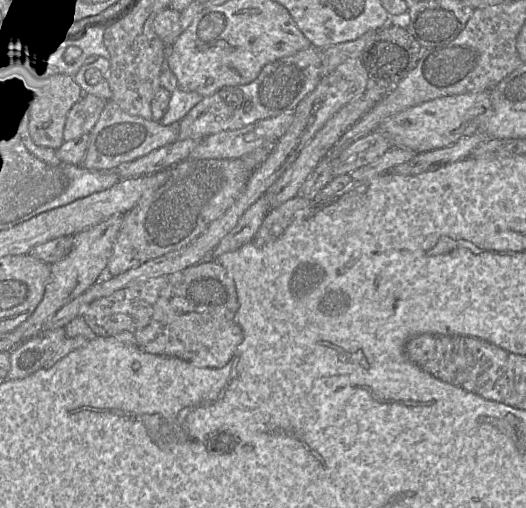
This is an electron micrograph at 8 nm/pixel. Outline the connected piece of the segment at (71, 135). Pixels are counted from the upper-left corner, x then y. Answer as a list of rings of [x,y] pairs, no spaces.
[[[84,94],[70,108],[63,129],[63,143],[89,134],[100,117],[107,101],[92,94]]]

